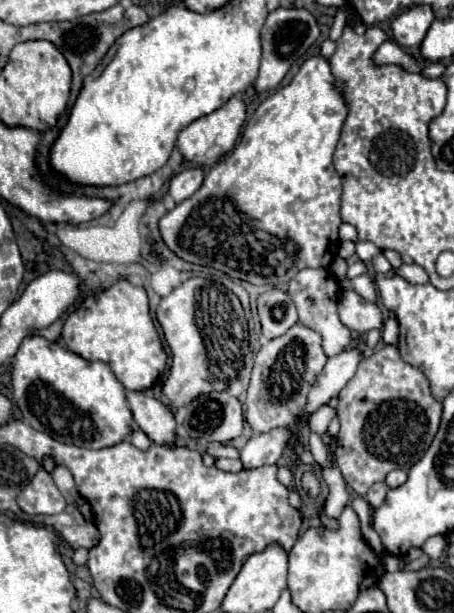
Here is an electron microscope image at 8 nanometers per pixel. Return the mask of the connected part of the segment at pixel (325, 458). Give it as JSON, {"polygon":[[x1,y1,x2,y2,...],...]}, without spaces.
{"polygon":[[316,434,310,436,310,452,312,452,314,460,316,460,322,468,328,468,328,466,332,464,332,462,330,462,330,456,328,456,328,448,322,444,320,436,316,436]]}

